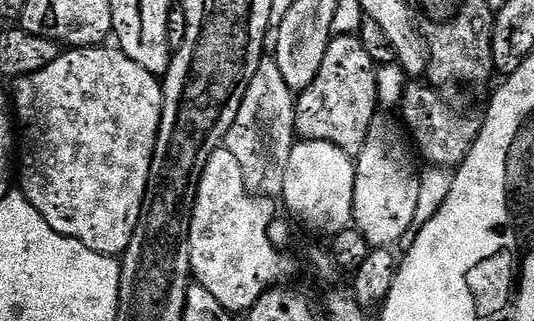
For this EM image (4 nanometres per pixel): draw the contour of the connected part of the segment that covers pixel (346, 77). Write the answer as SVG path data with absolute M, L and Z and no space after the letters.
M331 36L325 42L326 65L322 65L322 73L318 73L314 89L310 89L310 93L297 94L297 105L292 110L299 138L326 140L349 151L361 149L366 129L376 112L378 93L376 62L362 46L360 37Z

